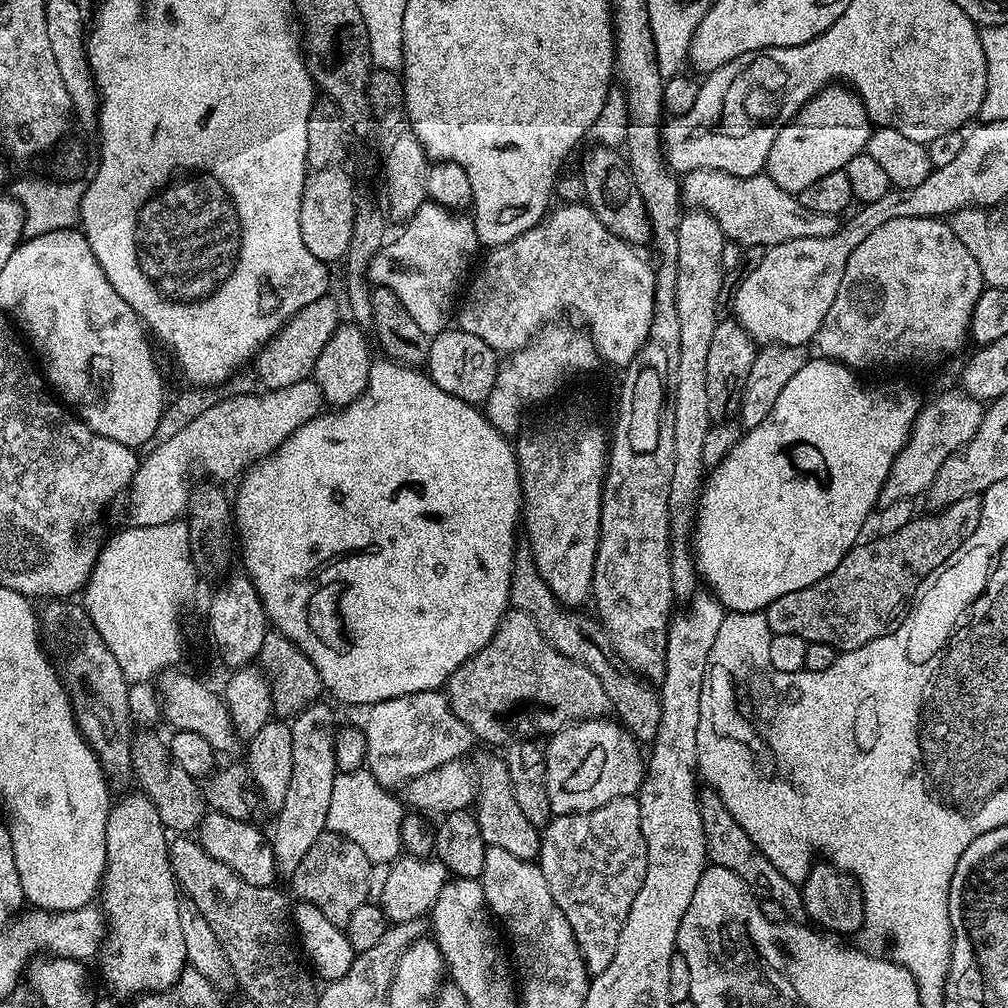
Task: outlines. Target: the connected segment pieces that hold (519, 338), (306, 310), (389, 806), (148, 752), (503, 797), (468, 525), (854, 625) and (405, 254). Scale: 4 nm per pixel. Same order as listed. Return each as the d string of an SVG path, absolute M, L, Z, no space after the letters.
M565 203L557 212L549 211L536 227L514 238L514 242L506 242L501 248L493 248L487 253L489 256L485 258L480 273L471 277L472 285L470 280L459 301L455 323L466 330L466 334L478 334L478 338L497 354L507 354L525 348L532 337L555 317L552 316L555 312L569 308L588 323L587 331L597 353L612 364L626 366L648 341L652 317L658 307L653 265L648 265L636 252L639 251L633 245L606 230L587 203Z
M325 294L322 298L310 302L310 306L302 306L302 310L298 310L298 314L288 319L280 333L263 345L254 357L256 376L264 383L263 387L271 390L294 386L294 382L309 379L316 371L318 354L326 350L326 342L330 342L341 323L340 308L331 300L331 295Z
M363 766L353 772L337 771L334 790L330 794L330 814L326 814L327 831L350 838L350 842L356 843L373 864L392 864L404 847L402 824L406 808L402 800L401 804L396 794L380 785L367 767Z
M165 741L133 745L132 769L139 789L154 802L163 826L178 834L188 834L191 833L190 830L195 831L199 827L208 810L203 789L201 785L199 788L199 781L195 777L187 774L174 761Z
M503 759L492 760L478 772L478 791L474 801L474 815L482 830L485 845L490 848L501 848L514 854L516 858L535 861L540 855L541 829L531 824L522 815L522 809L514 798L510 784L510 774Z
M387 358L377 359L370 370L370 378L368 379L366 390L353 404L348 405L346 408L341 408L339 411L325 411L323 414L315 416L310 422L306 422L298 430L294 430L276 447L275 452L259 457L239 477L236 486L234 528L237 533L240 531L240 552L244 555L245 568L243 568L243 571L248 579L252 581L252 585L256 587L256 593L260 595L260 601L264 604L264 612L268 615L271 627L275 631L281 632L286 638L290 638L290 642L298 645L302 650L302 654L306 654L310 658L310 662L314 662L325 689L329 693L332 691L344 704L371 706L383 700L398 698L406 694L443 689L447 685L448 679L454 674L454 670L458 670L458 666L465 664L471 656L478 654L478 650L482 650L482 646L490 643L498 630L500 619L502 619L505 612L509 611L508 591L510 590L510 574L512 573L512 551L516 549L516 541L518 539L516 528L518 532L518 525L522 520L522 493L520 491L520 471L516 461L516 449L513 441L496 429L488 421L487 415L477 405L464 404L462 398L454 398L450 394L446 394L446 390L438 390L438 386L434 386L434 382L428 377L427 371L421 370L419 367L400 364L397 360L389 360Z
M980 496L958 498L958 502L933 511L933 516L917 515L906 522L902 530L894 530L894 534L877 535L876 540L857 542L844 555L844 560L838 562L836 569L826 574L826 578L814 582L814 586L794 590L794 594L782 594L782 598L774 598L774 602L763 609L763 616L768 619L769 633L798 634L798 638L809 644L825 644L840 652L849 652L866 642L874 642L874 638L882 638L903 620L921 582L931 572L938 570L938 566L945 564L950 554L954 554L954 550L958 550L958 546L962 546L966 538L970 538L970 534L974 534L982 514L980 501Z
M426 202L418 210L416 217L401 227L404 229L401 230L400 237L393 244L392 241L385 243L372 259L371 283L386 290L394 290L394 294L398 294L398 302L402 302L402 306L410 310L410 318L418 322L418 327L429 338L449 327L462 285L469 275L472 255L475 254L476 247L482 244L477 225L475 228L471 218L464 215L468 214L457 214L440 204Z

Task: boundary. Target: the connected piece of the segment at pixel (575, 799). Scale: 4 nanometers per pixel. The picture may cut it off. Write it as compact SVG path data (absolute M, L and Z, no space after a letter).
M615 719L581 720L560 729L549 740L552 741L546 744L544 761L550 806L556 816L589 812L598 806L606 806L606 802L614 798L639 793L646 760L643 755L640 757L641 745L636 737Z

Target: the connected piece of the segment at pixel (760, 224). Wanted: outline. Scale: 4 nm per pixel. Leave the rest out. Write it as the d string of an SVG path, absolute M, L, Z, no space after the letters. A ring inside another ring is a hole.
M699 168L683 177L682 200L685 205L709 212L724 231L725 237L740 246L771 246L790 242L794 238L826 238L833 236L842 225L835 216L818 214L818 210L802 206L799 195L787 192L767 174L735 176Z

